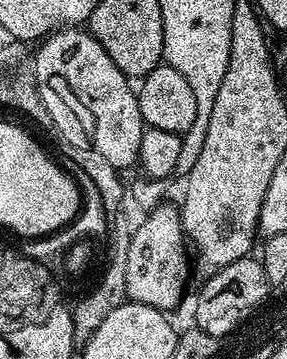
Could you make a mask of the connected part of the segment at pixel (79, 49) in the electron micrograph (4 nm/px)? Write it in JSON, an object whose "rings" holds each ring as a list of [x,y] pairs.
{"rings":[[[81,26],[55,30],[41,40],[40,46],[39,51],[33,52],[36,73],[42,78],[54,75],[58,83],[70,83],[70,87],[74,87],[74,91],[90,103],[90,111],[94,111],[94,119],[98,119],[98,147],[95,152],[105,156],[109,164],[117,169],[133,168],[138,161],[144,124],[131,80],[116,69],[112,57],[108,57],[89,30]]]}

